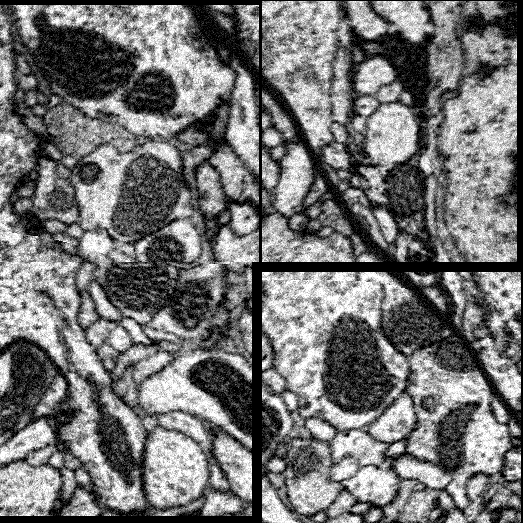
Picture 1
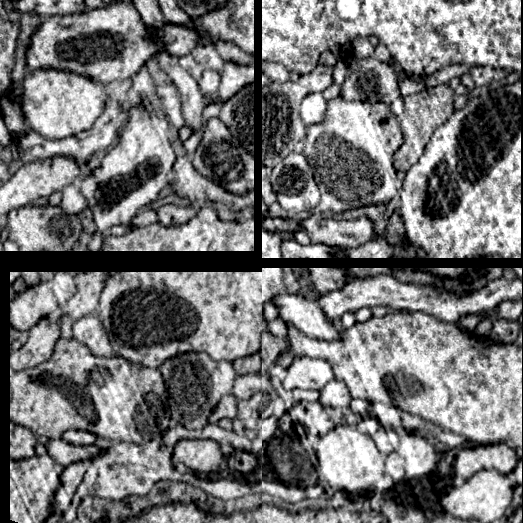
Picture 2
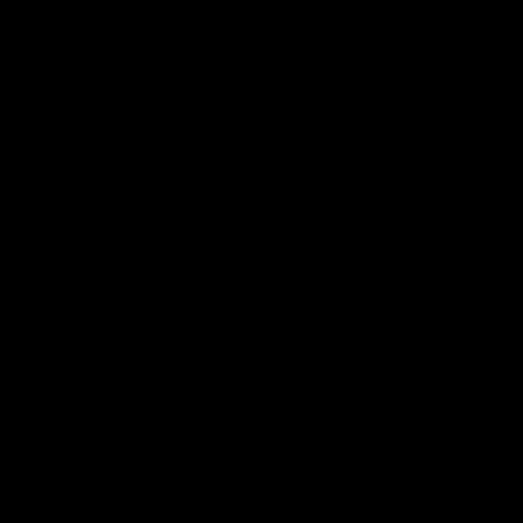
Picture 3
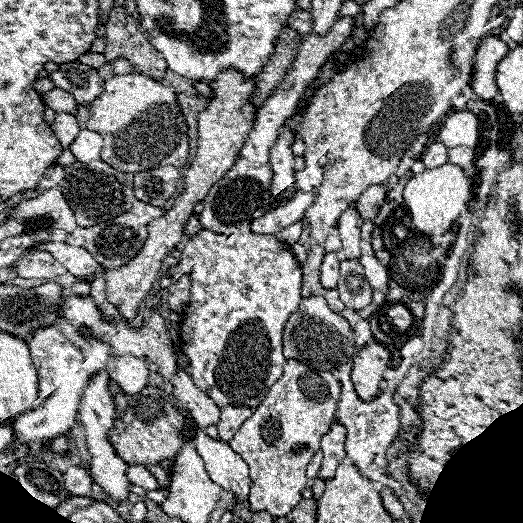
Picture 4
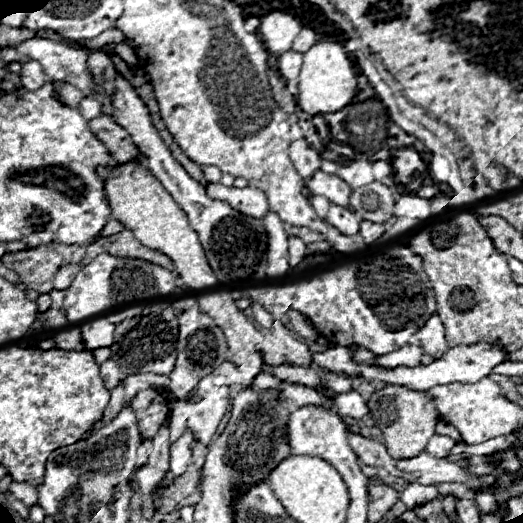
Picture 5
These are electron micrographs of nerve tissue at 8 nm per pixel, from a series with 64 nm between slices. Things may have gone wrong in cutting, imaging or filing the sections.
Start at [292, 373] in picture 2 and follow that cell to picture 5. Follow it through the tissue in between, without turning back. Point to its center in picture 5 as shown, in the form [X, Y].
[322, 183]

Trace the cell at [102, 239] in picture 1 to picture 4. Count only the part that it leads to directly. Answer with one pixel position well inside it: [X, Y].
[89, 145]

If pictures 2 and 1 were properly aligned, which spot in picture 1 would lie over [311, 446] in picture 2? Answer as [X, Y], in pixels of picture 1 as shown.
[387, 172]

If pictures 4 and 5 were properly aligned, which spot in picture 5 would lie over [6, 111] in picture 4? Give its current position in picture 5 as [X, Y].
[30, 382]

